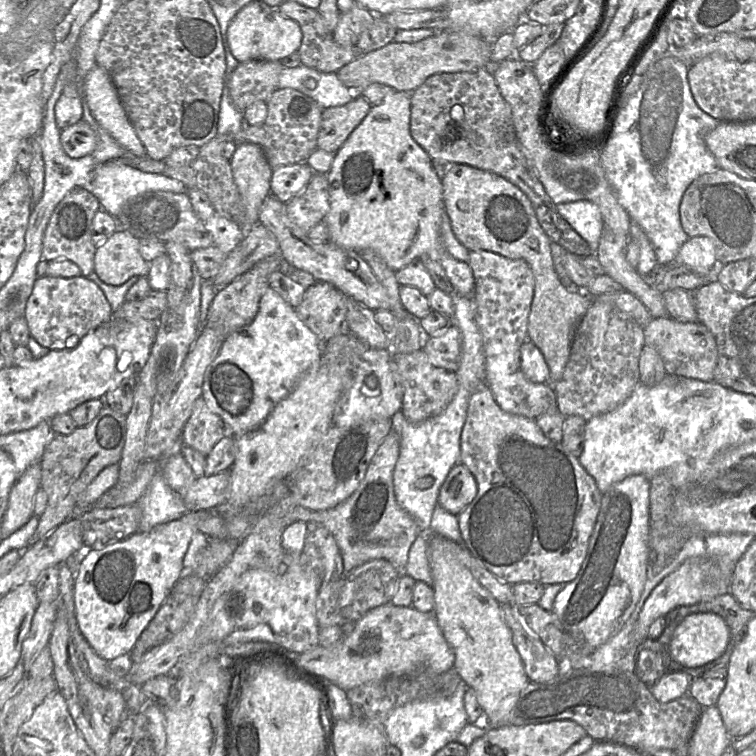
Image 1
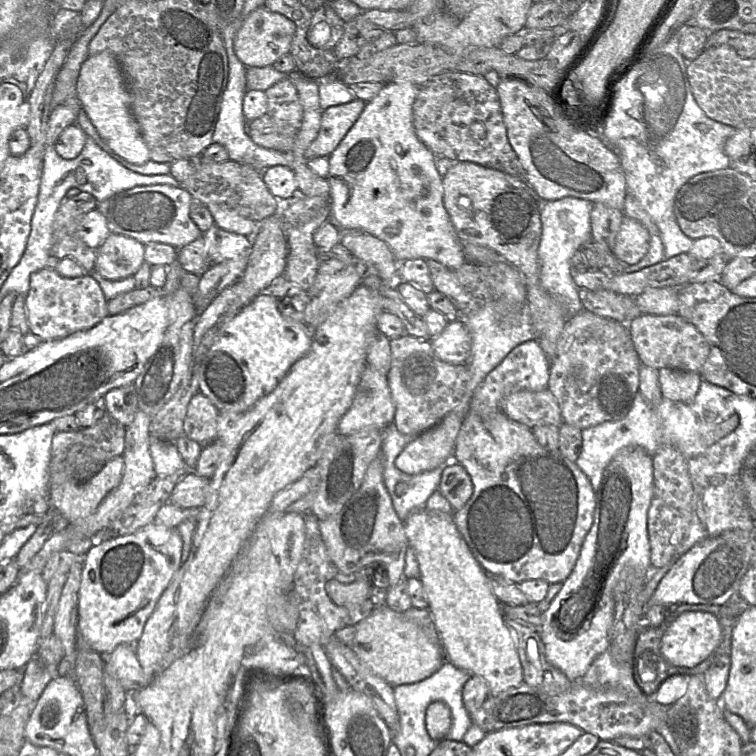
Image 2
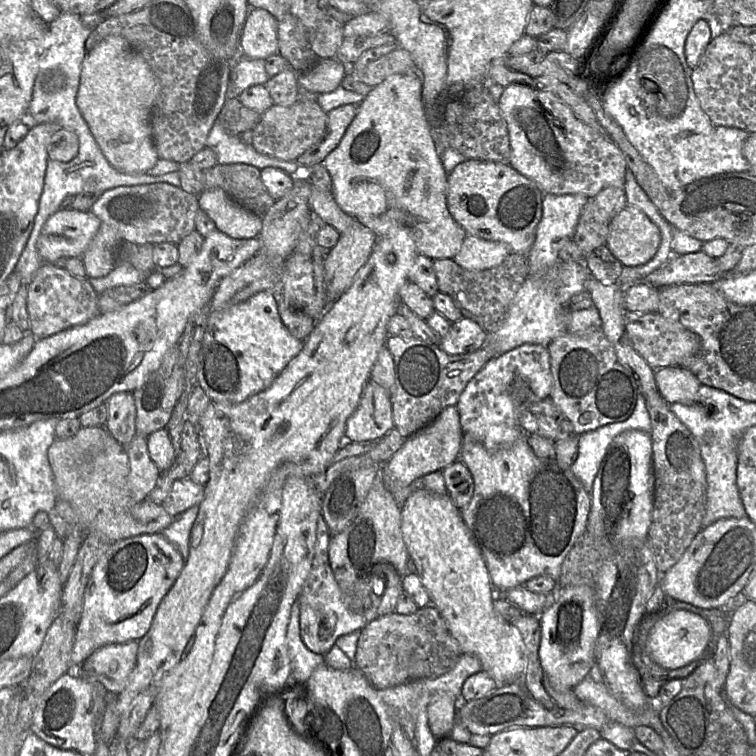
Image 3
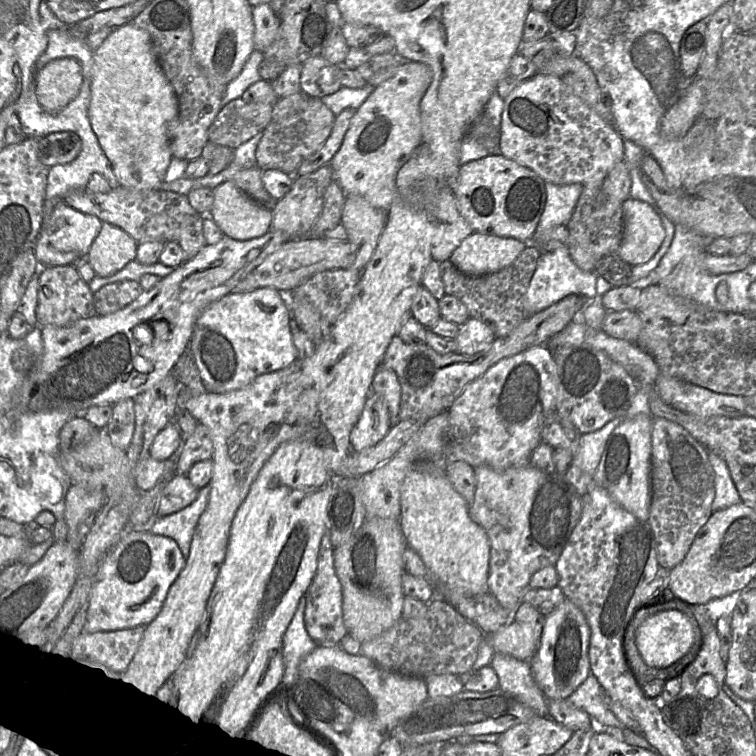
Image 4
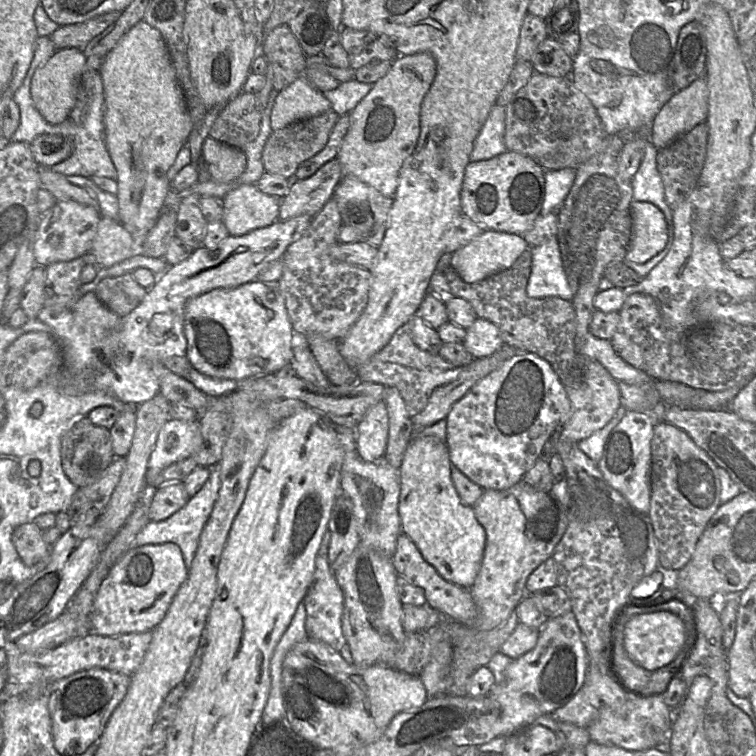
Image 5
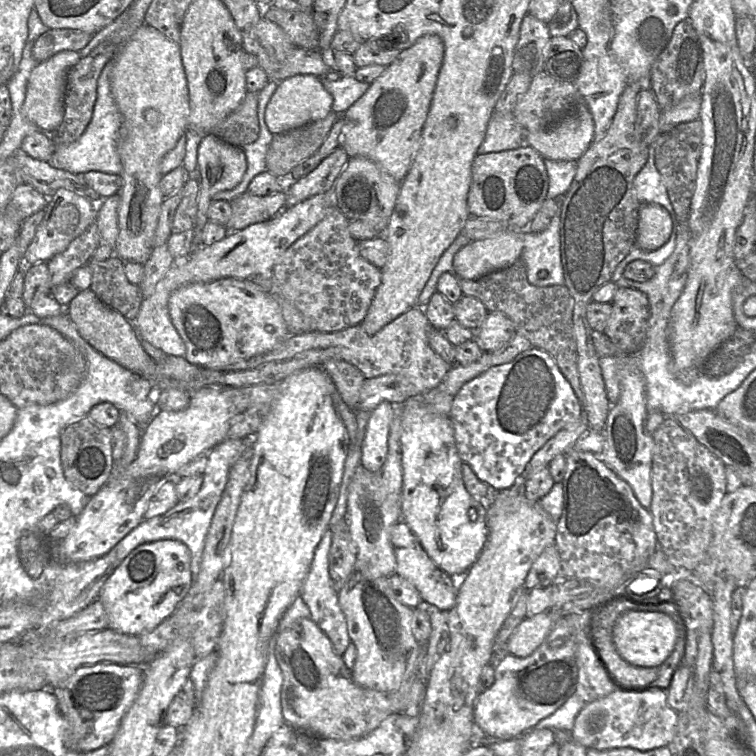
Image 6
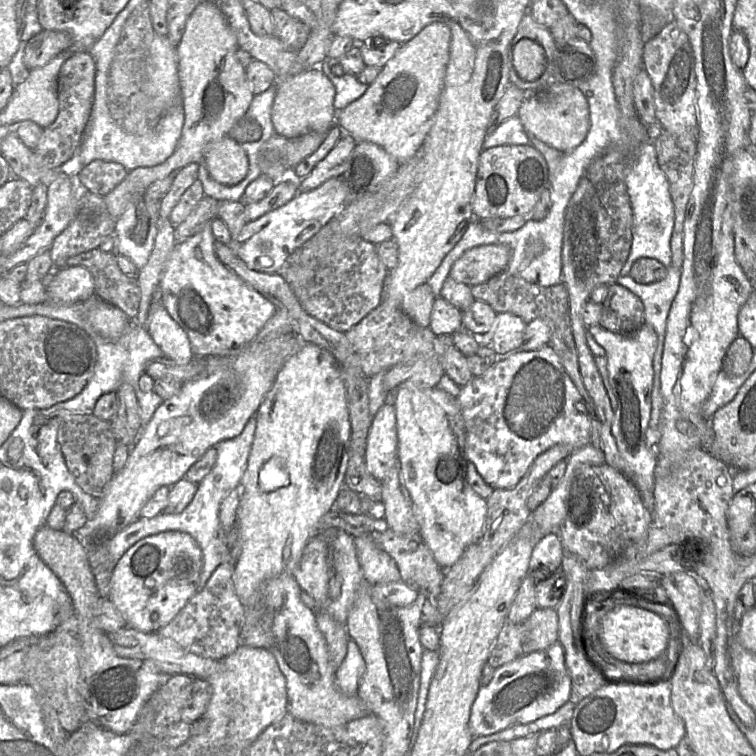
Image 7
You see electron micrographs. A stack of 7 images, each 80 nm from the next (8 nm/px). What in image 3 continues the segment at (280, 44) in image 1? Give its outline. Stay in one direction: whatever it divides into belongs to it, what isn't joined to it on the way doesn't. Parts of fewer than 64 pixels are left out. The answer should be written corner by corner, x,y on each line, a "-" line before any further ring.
262,8
250,9
240,37
243,56
266,60
278,53
278,24
276,18

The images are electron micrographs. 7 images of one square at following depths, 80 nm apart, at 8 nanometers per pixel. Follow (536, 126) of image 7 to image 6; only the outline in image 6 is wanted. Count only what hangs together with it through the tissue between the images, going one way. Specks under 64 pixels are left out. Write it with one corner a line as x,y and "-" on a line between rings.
583,101
569,114
540,131
526,130
527,145
532,146
544,159
578,161
594,141
594,119

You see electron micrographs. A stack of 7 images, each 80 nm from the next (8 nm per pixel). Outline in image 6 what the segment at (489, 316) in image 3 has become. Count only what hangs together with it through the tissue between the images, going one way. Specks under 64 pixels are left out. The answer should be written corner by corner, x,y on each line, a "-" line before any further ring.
519,258
515,263
494,271
477,280
460,278
463,295
479,299
488,312
502,312
532,344
548,352
568,380
578,399
581,397
581,384
577,366
577,346
573,331
573,298
566,285
538,287
527,278
525,263

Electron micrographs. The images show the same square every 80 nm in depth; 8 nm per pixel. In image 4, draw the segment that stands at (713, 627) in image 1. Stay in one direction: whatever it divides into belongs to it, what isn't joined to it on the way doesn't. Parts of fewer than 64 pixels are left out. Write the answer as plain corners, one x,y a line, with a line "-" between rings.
669,610
644,619
636,631
635,642
643,661
648,666
667,668
701,646
701,631
684,611

